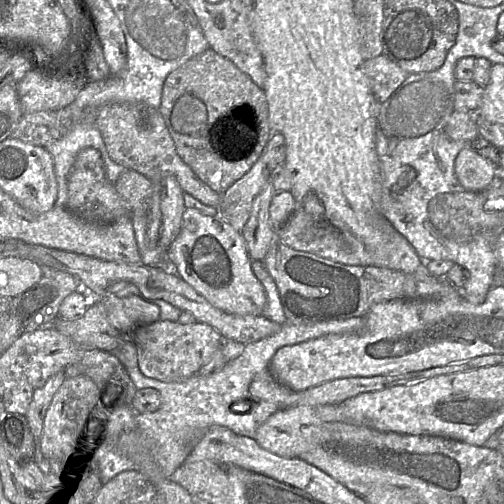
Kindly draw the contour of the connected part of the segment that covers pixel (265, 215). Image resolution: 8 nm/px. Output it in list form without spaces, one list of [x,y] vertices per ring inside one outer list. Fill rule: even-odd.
[[[268,181],[255,197],[249,219],[242,231],[252,261],[262,261],[275,239],[276,231],[270,223],[269,207],[276,192]]]

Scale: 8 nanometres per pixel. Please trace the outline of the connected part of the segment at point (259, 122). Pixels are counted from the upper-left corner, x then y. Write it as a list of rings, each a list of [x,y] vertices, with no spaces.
[[[208,48],[173,70],[165,79],[159,112],[162,115],[177,154],[200,180],[223,193],[244,176],[259,160],[274,134],[264,91],[232,61]]]

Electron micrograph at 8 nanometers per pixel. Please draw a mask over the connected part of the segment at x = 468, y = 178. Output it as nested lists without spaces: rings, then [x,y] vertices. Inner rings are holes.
[[[470,146],[463,147],[455,159],[455,175],[461,187],[470,192],[487,190],[492,184],[496,166]]]

